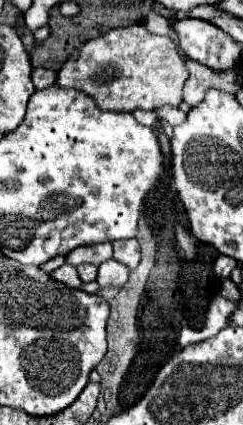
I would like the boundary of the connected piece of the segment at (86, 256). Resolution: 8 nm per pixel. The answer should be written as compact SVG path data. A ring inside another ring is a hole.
M100 243L100 245L82 245L80 249L74 249L66 255L66 263L70 265L82 265L92 263L100 265L112 257L112 243Z

